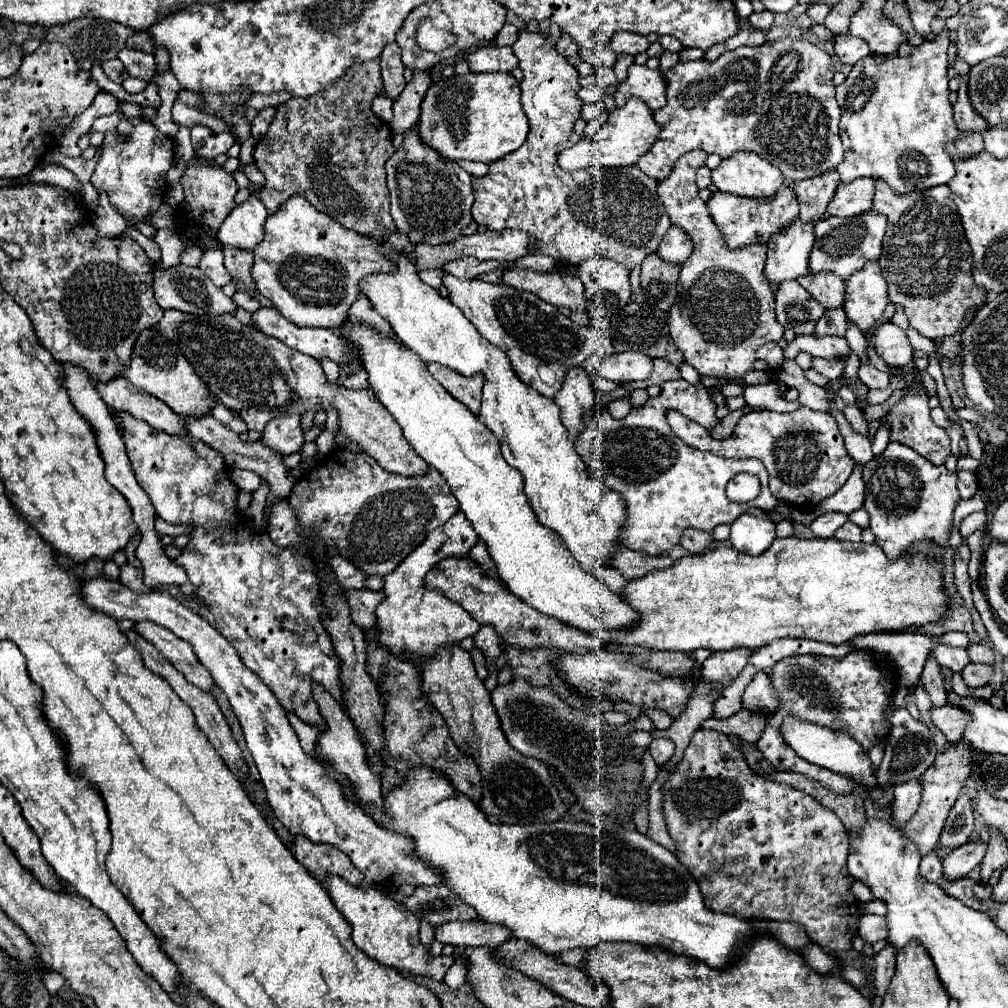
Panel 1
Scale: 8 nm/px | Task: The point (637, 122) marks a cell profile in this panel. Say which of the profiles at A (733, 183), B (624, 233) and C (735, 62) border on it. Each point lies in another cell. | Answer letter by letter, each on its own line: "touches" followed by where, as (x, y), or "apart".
A: apart
B: touches (588, 167)
C: touches (654, 141)

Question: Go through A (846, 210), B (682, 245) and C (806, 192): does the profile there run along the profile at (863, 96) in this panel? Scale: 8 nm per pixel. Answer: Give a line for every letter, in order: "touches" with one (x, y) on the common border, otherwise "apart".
A: touches (857, 178)
B: apart
C: touches (838, 175)

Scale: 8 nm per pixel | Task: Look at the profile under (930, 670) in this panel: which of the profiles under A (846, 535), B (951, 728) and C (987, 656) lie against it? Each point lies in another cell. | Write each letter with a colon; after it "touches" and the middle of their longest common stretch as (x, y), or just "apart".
A: apart
B: touches (939, 707)
C: apart

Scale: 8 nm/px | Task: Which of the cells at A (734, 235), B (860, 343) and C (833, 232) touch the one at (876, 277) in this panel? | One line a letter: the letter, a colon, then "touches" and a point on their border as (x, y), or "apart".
A: apart
B: touches (855, 326)
C: touches (860, 268)

